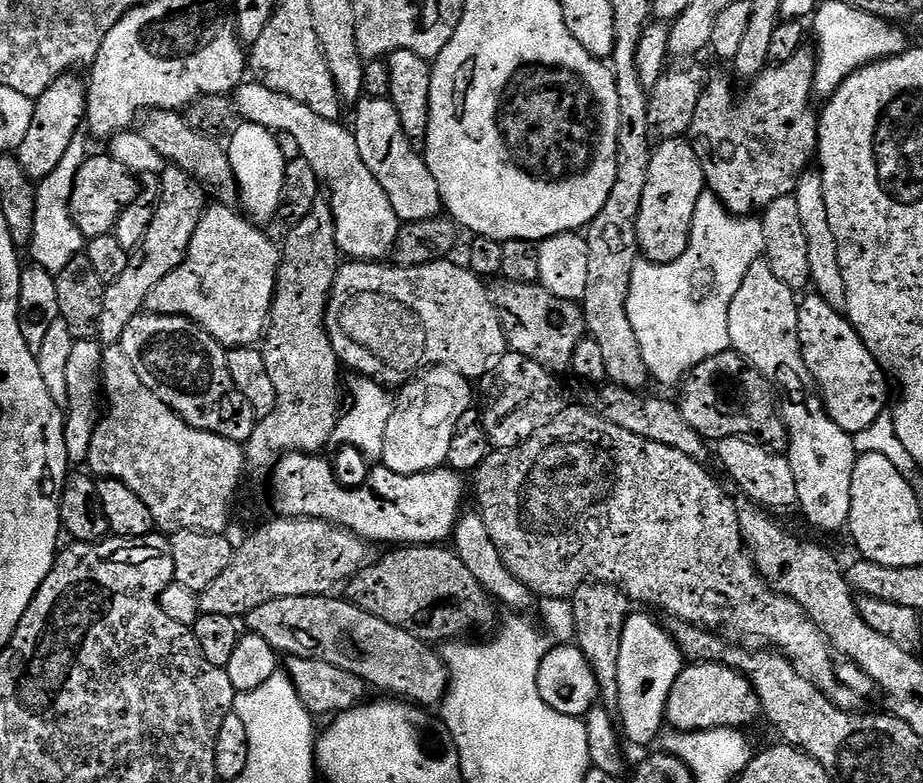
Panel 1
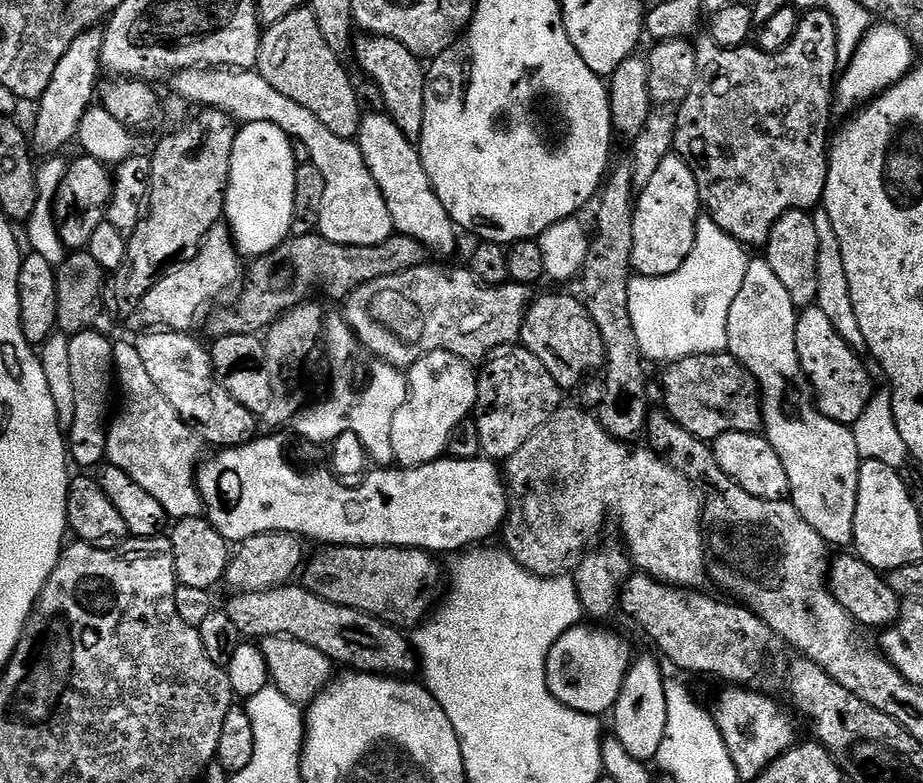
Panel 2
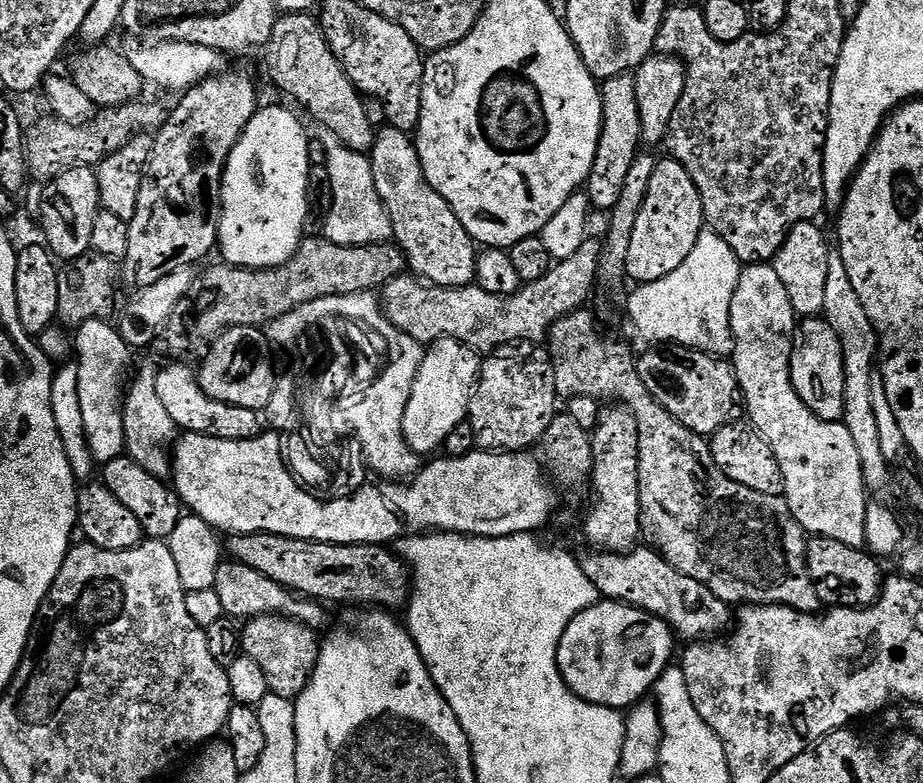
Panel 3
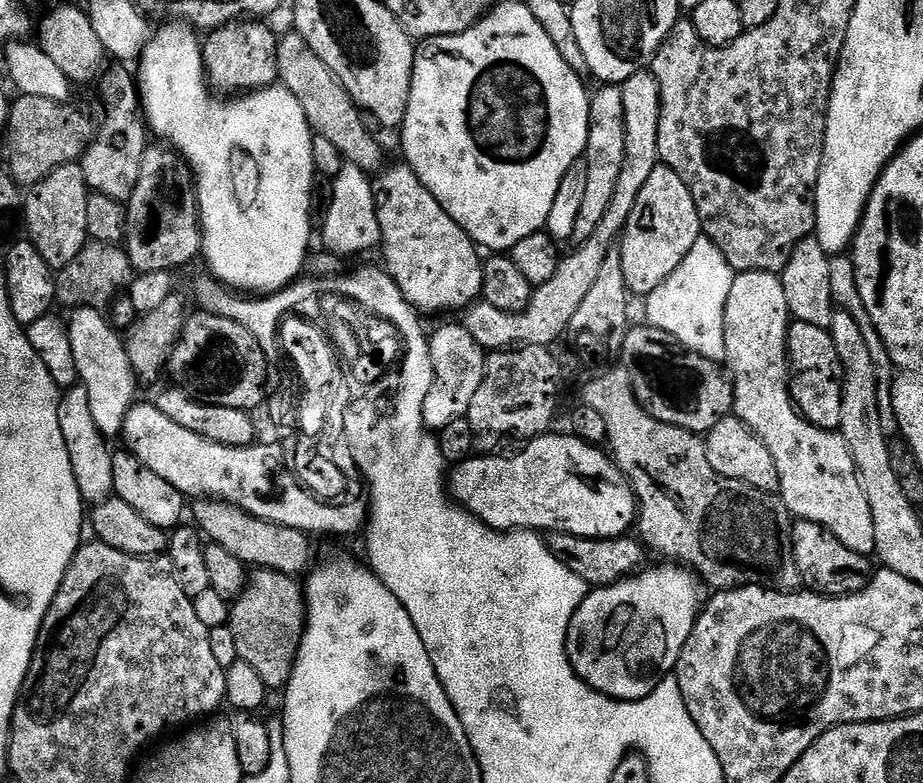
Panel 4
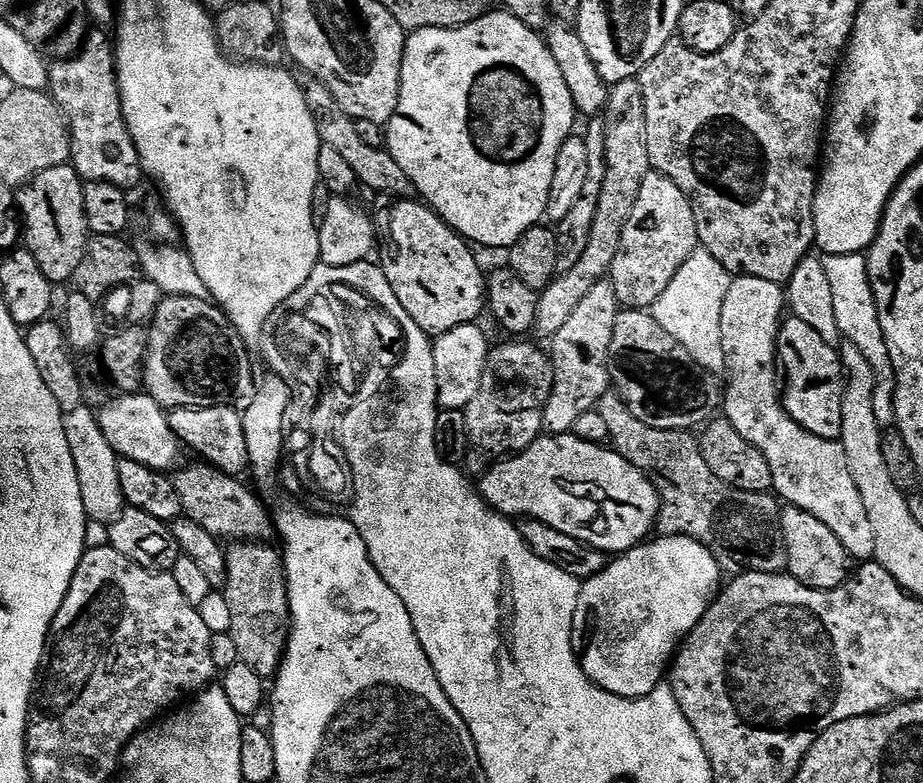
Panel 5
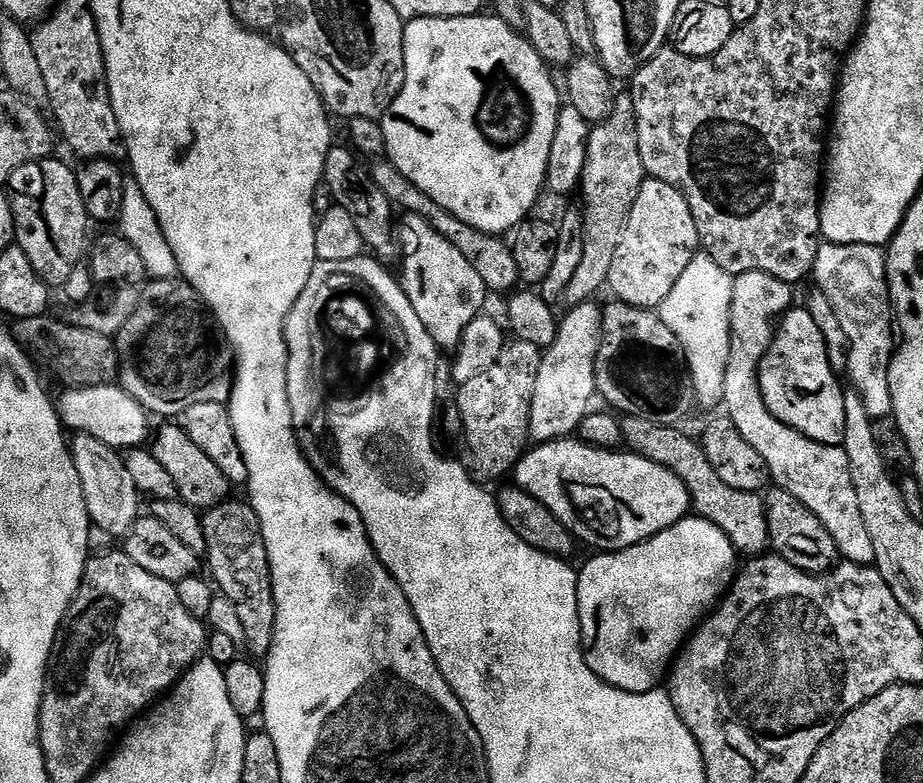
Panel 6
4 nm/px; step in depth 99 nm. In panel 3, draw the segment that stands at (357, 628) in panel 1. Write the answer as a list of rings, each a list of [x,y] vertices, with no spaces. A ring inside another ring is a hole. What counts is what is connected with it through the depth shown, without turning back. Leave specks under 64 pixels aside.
[[[228,558],[218,566],[217,577],[214,578],[214,588],[222,602],[222,610],[225,617],[236,622],[247,622],[256,616],[283,616],[289,620],[297,620],[299,624],[305,624],[308,628],[323,629],[324,608],[323,603],[301,598],[284,588],[278,582],[266,578],[266,574],[258,574],[245,564],[239,564],[237,560]]]

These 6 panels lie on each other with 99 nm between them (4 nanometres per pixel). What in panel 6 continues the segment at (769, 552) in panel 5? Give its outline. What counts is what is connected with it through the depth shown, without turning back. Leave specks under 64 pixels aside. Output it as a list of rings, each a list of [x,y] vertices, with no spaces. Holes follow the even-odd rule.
[[[624,416],[623,443],[637,456],[645,456],[659,464],[665,464],[670,471],[678,474],[682,482],[686,482],[688,491],[692,493],[692,508],[695,515],[703,520],[712,520],[730,538],[737,553],[745,557],[755,558],[769,551],[768,512],[764,509],[764,496],[746,490],[734,490],[734,486],[726,486],[718,474],[714,474],[714,466],[706,458],[703,447],[696,444],[680,432],[679,427],[655,424],[637,416]]]

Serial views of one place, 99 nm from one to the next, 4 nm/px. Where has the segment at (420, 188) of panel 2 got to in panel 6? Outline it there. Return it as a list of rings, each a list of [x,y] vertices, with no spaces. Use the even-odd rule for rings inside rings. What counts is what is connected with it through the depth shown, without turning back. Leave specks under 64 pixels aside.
[[[411,214],[401,215],[398,220],[398,244],[402,249],[402,256],[404,252],[404,269],[398,272],[398,279],[404,287],[406,298],[410,298],[410,306],[414,306],[414,314],[422,318],[422,326],[426,326],[437,348],[459,348],[466,326],[470,326],[470,322],[474,322],[474,318],[485,311],[484,299],[489,299],[490,296],[478,270],[474,270],[474,266],[466,262],[465,256],[454,246],[450,246],[450,242],[446,242],[446,238],[442,238],[442,234],[438,234],[438,230],[434,230],[434,226],[426,222],[426,218],[418,218]]]

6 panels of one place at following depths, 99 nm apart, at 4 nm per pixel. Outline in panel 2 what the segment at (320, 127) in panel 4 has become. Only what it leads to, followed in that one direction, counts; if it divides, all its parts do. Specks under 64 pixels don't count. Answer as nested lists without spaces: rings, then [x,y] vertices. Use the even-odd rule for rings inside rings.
[[[311,7],[294,10],[282,22],[267,25],[260,37],[260,57],[256,63],[260,76],[278,90],[278,94],[286,94],[298,106],[306,106],[330,134],[338,134],[338,138],[356,140],[360,134],[362,115],[358,106],[357,85],[348,77],[344,69],[341,53],[330,50],[326,38],[322,38],[322,30],[318,26],[318,18],[314,18]]]

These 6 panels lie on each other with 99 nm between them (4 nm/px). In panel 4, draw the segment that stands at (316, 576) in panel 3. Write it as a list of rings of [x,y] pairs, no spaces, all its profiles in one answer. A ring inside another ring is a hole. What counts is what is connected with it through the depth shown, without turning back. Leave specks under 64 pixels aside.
[[[200,498],[193,504],[196,505],[193,508],[191,505],[190,516],[191,519],[192,516],[196,519],[195,527],[211,543],[222,546],[222,550],[226,550],[229,554],[234,554],[234,558],[238,558],[238,562],[242,562],[249,569],[265,568],[270,572],[279,572],[281,576],[293,578],[299,577],[299,572],[304,574],[309,571],[313,563],[312,546],[305,533],[254,518],[250,513],[235,508],[233,504],[228,504],[224,500]]]

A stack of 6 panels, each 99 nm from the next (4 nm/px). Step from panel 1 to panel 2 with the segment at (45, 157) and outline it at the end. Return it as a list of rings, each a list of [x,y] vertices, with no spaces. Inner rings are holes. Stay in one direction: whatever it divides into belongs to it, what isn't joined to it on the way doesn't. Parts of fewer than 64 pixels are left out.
[[[94,27],[83,32],[74,42],[70,42],[70,50],[62,54],[62,62],[54,66],[54,78],[50,86],[41,94],[36,112],[36,125],[30,129],[30,143],[33,153],[41,152],[44,156],[52,156],[60,152],[68,143],[75,141],[80,134],[80,123],[88,109],[93,107],[94,97],[98,92],[96,79],[102,73],[100,55],[102,54],[103,31]]]

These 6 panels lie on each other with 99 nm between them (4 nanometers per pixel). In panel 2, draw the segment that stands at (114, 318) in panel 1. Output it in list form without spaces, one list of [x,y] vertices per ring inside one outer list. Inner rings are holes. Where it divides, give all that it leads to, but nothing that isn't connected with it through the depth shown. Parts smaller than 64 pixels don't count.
[[[204,108],[200,112],[179,125],[156,149],[150,152],[152,157],[152,189],[148,195],[148,211],[145,212],[143,220],[140,220],[138,226],[134,230],[134,234],[128,237],[128,259],[126,261],[126,273],[128,272],[128,285],[124,288],[124,297],[120,300],[120,308],[124,314],[131,314],[136,309],[137,300],[141,300],[150,290],[150,286],[154,286],[164,277],[164,273],[171,272],[173,268],[177,268],[179,264],[190,262],[198,254],[198,250],[202,246],[202,242],[206,238],[206,234],[215,224],[221,223],[224,216],[224,194],[228,190],[228,175],[230,174],[230,166],[232,165],[232,151],[234,150],[234,142],[238,131],[234,120],[226,112],[220,112],[217,108]]]

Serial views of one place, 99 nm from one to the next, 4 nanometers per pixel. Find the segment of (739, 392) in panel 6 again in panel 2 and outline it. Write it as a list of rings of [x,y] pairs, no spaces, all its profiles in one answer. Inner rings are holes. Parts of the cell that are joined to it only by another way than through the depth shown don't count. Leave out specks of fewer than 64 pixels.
[[[749,259],[746,278],[742,278],[742,290],[730,306],[728,319],[727,351],[739,360],[749,374],[760,384],[762,397],[762,432],[774,446],[782,466],[786,466],[786,476],[790,478],[790,503],[822,534],[830,546],[853,543],[855,506],[858,502],[858,484],[862,463],[856,445],[856,433],[849,425],[839,424],[821,414],[814,403],[814,393],[804,374],[804,367],[796,349],[796,318],[798,309],[791,301],[789,291],[781,279],[771,270],[767,259]]]

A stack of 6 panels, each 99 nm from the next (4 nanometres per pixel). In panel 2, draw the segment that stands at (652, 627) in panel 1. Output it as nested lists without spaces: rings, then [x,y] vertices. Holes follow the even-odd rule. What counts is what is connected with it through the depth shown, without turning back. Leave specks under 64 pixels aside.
[[[640,660],[629,667],[624,675],[622,694],[618,698],[616,707],[610,713],[612,724],[616,727],[615,739],[626,746],[626,752],[645,762],[661,755],[664,747],[664,735],[666,734],[666,718],[668,717],[668,706],[666,704],[666,675],[660,669],[661,661]]]

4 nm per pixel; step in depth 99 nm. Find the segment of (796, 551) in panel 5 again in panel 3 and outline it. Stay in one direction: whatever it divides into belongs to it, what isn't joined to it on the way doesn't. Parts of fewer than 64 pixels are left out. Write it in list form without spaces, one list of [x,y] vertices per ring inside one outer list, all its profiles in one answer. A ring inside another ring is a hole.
[[[812,536],[806,550],[806,566],[816,588],[816,596],[821,605],[832,608],[868,608],[884,588],[886,572],[880,569],[881,561],[872,552],[842,546],[834,538]]]

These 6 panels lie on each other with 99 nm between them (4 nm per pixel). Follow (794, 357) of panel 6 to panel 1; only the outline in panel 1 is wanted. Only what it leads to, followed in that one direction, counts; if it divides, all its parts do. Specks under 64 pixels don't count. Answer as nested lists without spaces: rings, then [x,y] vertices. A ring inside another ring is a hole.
[[[809,294],[805,300],[803,297],[799,306],[800,348],[804,351],[804,361],[812,372],[812,379],[824,397],[824,409],[834,423],[842,426],[842,430],[853,434],[866,430],[866,426],[885,415],[890,404],[889,377],[885,369],[841,309],[830,306],[830,302],[815,294]]]

